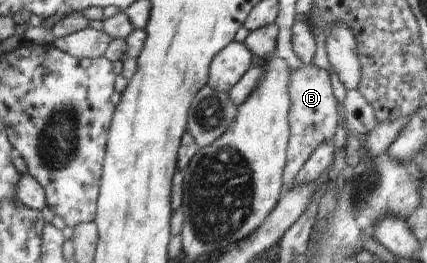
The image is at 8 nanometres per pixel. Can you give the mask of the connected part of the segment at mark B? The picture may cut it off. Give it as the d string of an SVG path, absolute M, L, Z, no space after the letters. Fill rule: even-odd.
M314 63L302 65L302 68L290 69L288 85L291 107L289 111L289 141L287 144L287 161L282 175L282 192L293 186L294 177L300 167L310 158L311 152L322 143L331 142L341 119L336 105L338 101L332 93L328 70L318 68Z

